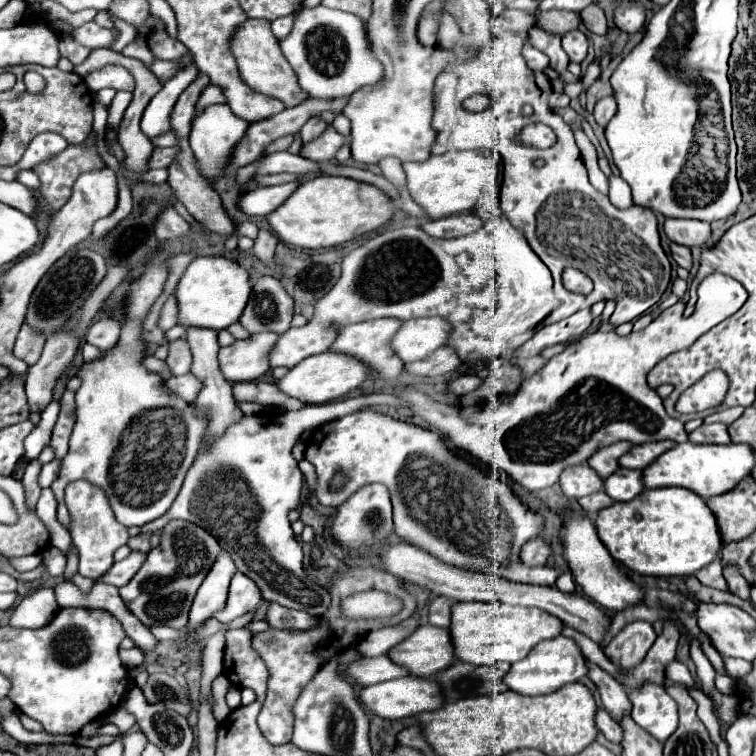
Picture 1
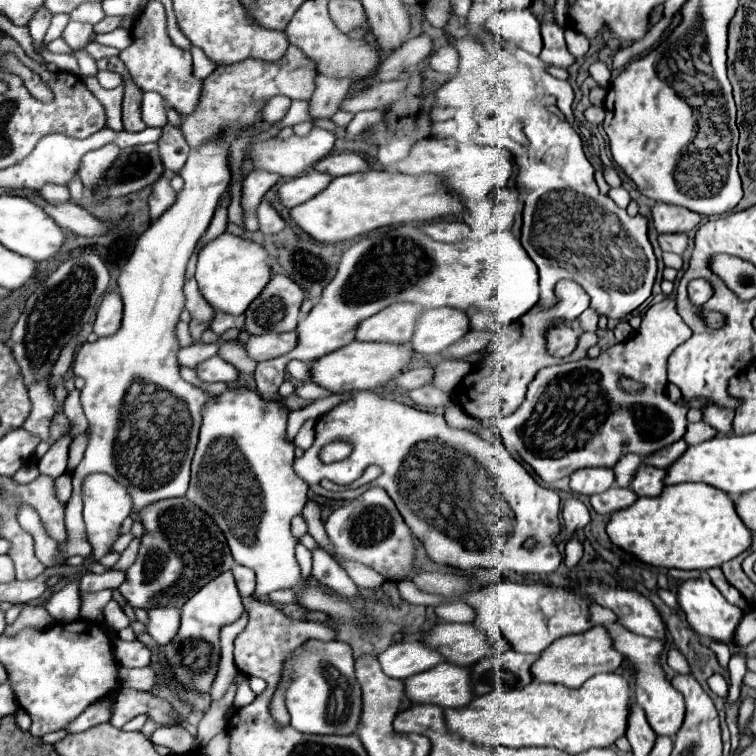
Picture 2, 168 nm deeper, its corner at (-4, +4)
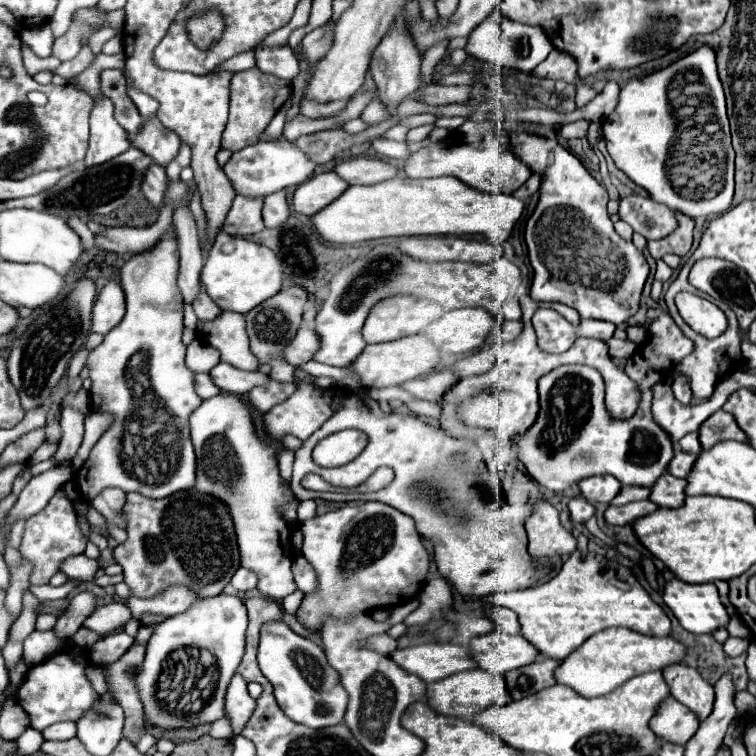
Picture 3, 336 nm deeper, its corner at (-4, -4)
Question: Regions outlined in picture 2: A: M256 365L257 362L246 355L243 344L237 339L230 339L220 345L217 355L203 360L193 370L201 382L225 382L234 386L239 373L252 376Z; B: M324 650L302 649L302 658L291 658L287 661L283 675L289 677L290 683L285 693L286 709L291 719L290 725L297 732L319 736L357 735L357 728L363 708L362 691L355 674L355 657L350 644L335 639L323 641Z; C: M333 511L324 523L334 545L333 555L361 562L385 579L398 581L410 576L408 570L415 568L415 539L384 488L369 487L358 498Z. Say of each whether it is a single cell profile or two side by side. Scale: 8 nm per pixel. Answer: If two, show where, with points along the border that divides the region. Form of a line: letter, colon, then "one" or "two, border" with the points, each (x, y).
A: two, border (217, 355), (219, 354), (231, 363), (239, 372)
B: one
C: one

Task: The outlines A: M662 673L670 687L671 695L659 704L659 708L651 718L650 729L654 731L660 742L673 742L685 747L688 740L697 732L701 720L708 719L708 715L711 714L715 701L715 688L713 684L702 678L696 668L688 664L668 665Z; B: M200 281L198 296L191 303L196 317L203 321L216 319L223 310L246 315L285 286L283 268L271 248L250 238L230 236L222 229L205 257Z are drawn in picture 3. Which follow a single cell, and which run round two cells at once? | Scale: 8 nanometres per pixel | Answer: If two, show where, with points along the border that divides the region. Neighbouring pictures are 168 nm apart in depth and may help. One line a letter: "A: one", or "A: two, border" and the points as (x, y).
A: two, border (670, 695), (691, 709), (700, 721)
B: two, border (200, 283), (205, 287), (207, 295), (222, 310)

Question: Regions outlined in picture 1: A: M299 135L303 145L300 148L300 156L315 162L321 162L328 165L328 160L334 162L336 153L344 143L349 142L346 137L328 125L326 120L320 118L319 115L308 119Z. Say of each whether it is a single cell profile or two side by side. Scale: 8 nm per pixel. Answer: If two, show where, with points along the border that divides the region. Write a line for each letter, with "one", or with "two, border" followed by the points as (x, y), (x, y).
A: two, border (329, 125), (318, 135), (303, 143)

